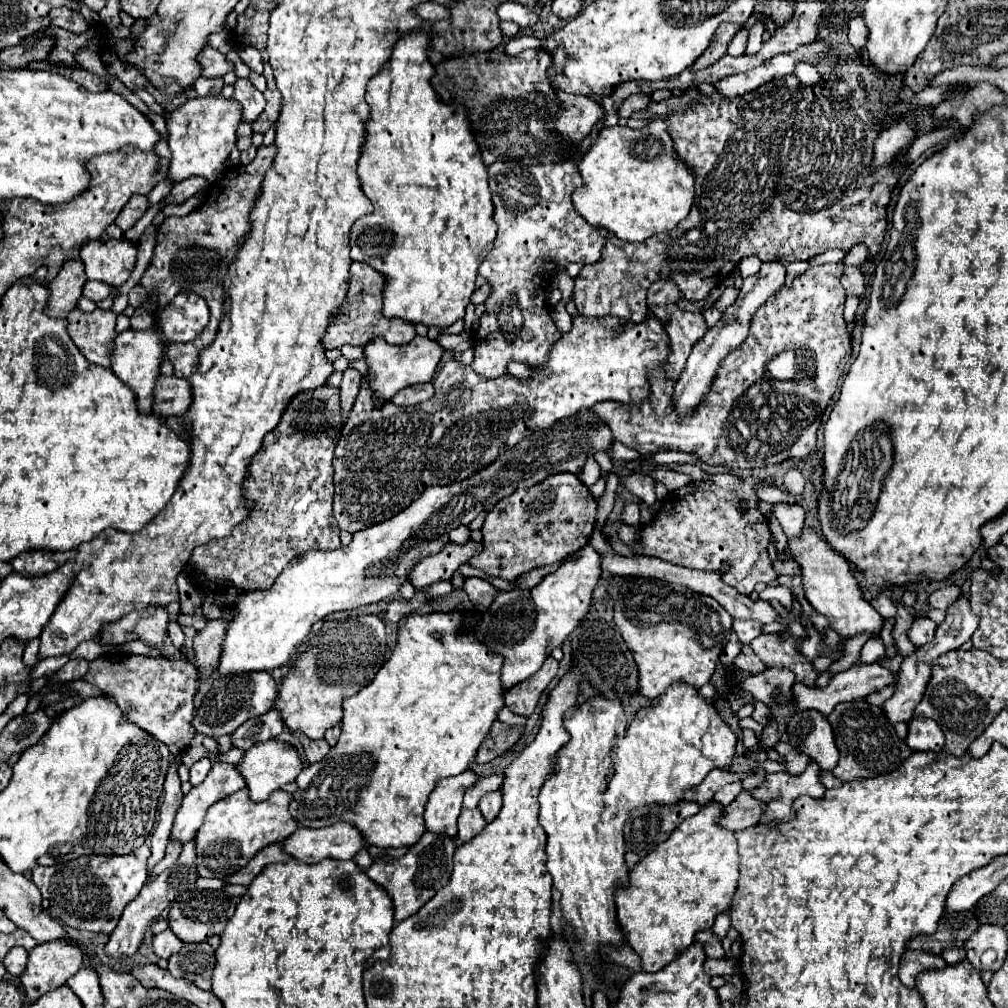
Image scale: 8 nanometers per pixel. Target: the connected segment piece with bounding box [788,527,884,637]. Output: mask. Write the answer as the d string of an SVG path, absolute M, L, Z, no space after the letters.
M804 527L800 537L790 539L788 551L790 551L790 557L802 569L802 587L804 587L806 599L820 615L828 617L830 627L840 637L854 637L858 633L872 633L872 635L880 633L884 619L868 601L862 599L858 581L854 579L848 561L840 553L834 553L834 549L814 529Z

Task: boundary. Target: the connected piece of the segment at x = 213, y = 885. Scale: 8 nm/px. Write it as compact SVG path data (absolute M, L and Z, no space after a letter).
M198 878L196 881L196 886L200 891L204 889L221 890L227 884L225 879L218 878Z

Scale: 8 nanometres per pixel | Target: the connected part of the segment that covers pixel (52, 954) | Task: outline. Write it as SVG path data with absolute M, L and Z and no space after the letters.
M50 941L28 951L28 965L20 975L26 1001L34 1003L48 991L62 987L84 963L84 951L78 945Z

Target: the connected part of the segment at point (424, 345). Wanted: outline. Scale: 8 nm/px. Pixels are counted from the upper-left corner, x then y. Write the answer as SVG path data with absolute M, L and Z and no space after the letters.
M382 337L370 341L364 347L364 361L368 365L366 379L376 397L376 407L380 409L386 401L392 399L392 395L396 395L404 387L432 381L440 357L442 357L442 347L436 341L430 341L428 337L414 337L414 341L406 345L390 345L382 341Z

